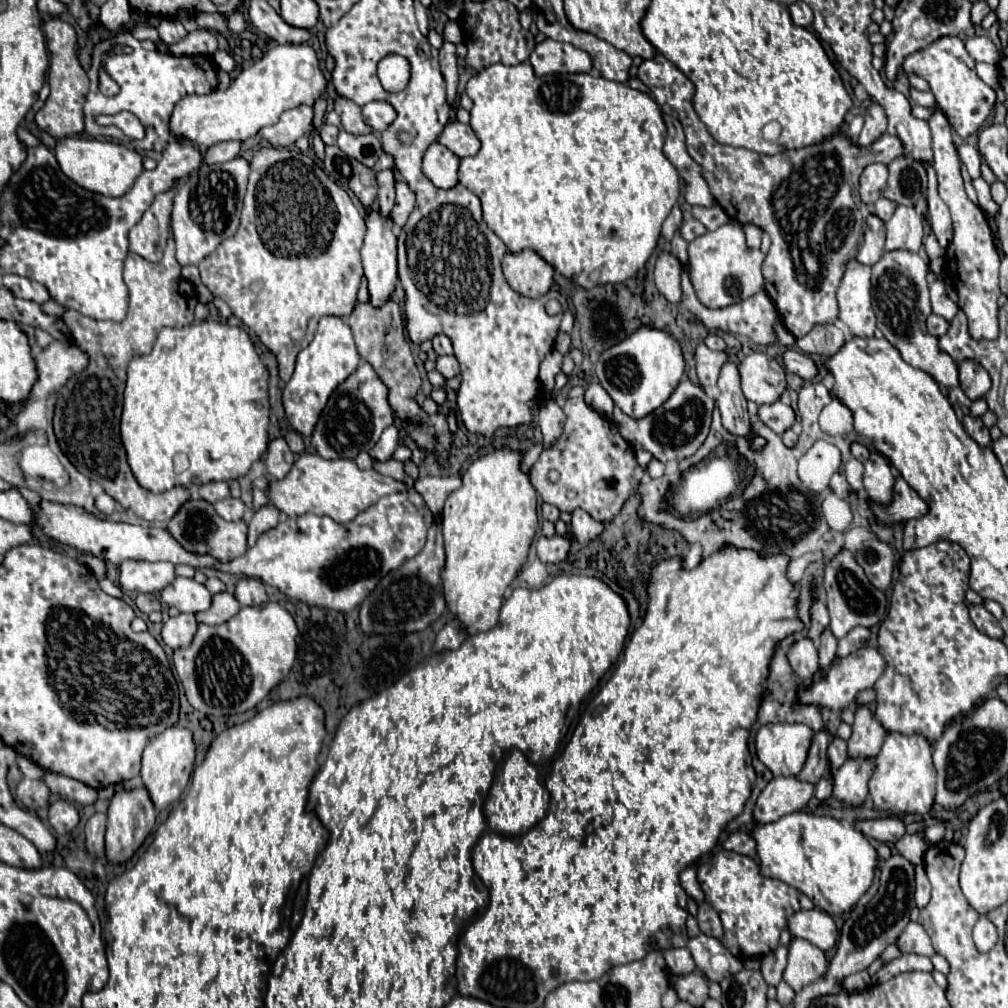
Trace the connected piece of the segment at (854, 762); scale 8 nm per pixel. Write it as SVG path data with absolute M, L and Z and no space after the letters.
M848 759L840 769L832 769L834 789L832 797L842 803L860 807L868 797L868 779L872 775L870 759Z

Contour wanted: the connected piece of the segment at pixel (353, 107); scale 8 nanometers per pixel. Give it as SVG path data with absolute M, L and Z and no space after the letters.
M338 97L336 103L334 103L334 111L340 115L342 119L342 129L348 131L348 133L354 133L354 135L360 135L360 133L374 133L362 119L362 113L360 113L360 107L356 103L352 103L350 99L346 97Z

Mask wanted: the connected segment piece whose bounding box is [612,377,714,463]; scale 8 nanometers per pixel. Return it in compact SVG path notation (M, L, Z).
M684 377L676 387L676 391L670 395L670 399L650 415L642 419L632 419L616 407L612 419L618 425L620 435L632 445L632 449L646 449L656 459L666 463L670 459L686 459L698 451L698 447L708 437L712 409L714 409L714 399L710 399L702 391L702 387L694 385L688 377Z

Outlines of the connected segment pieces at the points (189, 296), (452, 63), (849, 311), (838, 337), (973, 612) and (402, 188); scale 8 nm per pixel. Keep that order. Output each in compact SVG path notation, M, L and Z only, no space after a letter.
M170 239L164 251L164 257L160 263L150 263L146 259L142 259L140 255L128 253L126 261L124 261L124 283L128 287L128 295L130 295L130 307L128 307L128 315L122 323L112 323L112 321L94 321L90 317L82 317L80 313L68 309L64 311L64 315L60 317L70 331L70 341L74 345L78 345L78 349L84 349L84 353L88 353L88 367L84 369L84 373L80 373L78 377L70 377L66 381L66 385L58 391L58 399L54 405L54 435L58 439L58 445L62 449L62 453L70 459L70 463L76 467L78 463L78 471L84 473L86 477L98 481L104 491L114 497L124 509L132 509L138 517L152 521L152 523L166 523L174 517L174 513L190 499L190 493L186 487L172 487L170 491L164 493L152 493L144 487L140 487L140 483L136 481L136 477L132 475L128 461L126 461L126 451L124 445L120 443L120 413L122 413L122 393L124 393L124 385L126 385L126 367L130 363L130 359L134 355L148 355L152 351L152 345L156 341L156 335L162 327L184 327L190 325L194 321L194 307L196 307L196 295L194 295L194 287L182 279L180 275L180 265L174 257L174 241Z
M444 41L444 45L440 47L440 69L442 75L446 79L448 89L448 99L450 105L454 105L456 101L456 85L458 85L458 69L456 69L456 45Z
M852 259L846 265L838 287L838 317L846 323L854 337L874 337L876 315L870 301L870 275L872 269L868 265L860 265L856 259Z
M816 325L808 335L796 339L796 347L804 353L820 353L820 355L834 355L846 337L834 325Z
M970 605L970 617L972 617L974 625L978 627L978 631L986 633L988 637L994 637L994 639L1004 637L1004 631L1002 631L1000 623L994 619L992 613L988 613L984 609L984 605Z
M396 181L394 189L396 189L396 203L394 203L394 209L392 209L392 221L398 227L404 227L404 223L408 221L408 215L414 209L414 203L416 203L414 193L410 191L410 187L404 181Z

